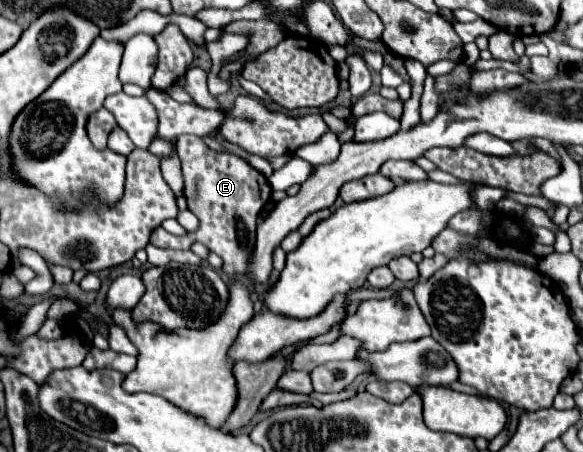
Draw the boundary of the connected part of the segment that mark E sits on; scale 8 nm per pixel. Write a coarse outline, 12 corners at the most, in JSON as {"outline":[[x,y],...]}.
{"outline":[[178,138],[188,209],[204,243],[244,277],[268,179],[240,157]]}

